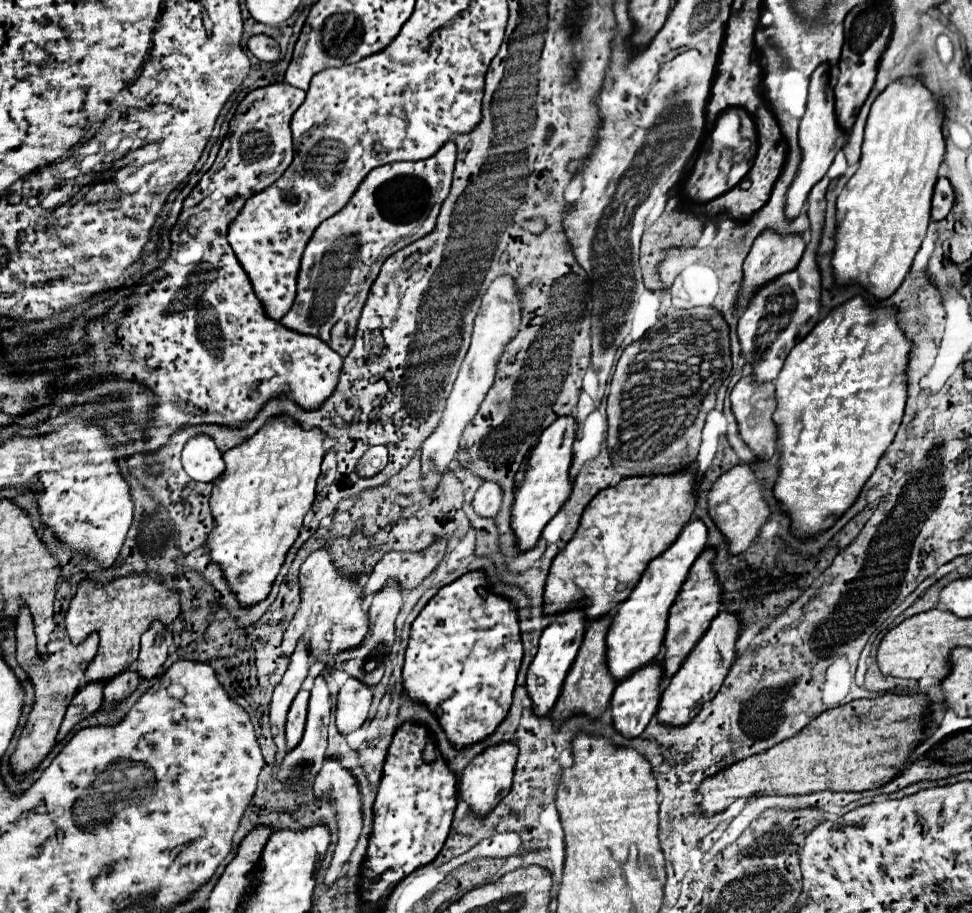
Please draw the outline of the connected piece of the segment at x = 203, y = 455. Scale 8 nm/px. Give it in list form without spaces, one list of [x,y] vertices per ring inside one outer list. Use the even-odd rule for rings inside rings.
[[[199,436],[199,438],[191,438],[185,444],[183,468],[197,482],[213,482],[225,472],[225,462],[213,438]]]

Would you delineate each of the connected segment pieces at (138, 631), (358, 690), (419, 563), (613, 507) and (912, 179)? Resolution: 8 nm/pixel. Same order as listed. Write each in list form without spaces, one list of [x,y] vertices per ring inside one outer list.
[[[153,574],[125,576],[97,588],[91,580],[83,580],[65,614],[65,630],[73,644],[81,644],[93,632],[99,634],[97,656],[93,664],[89,664],[81,688],[91,682],[107,682],[117,674],[131,670],[139,654],[141,634],[147,632],[155,620],[167,626],[177,616],[179,616],[179,596],[167,590],[165,584],[157,580],[157,576]]]
[[[349,678],[337,696],[337,730],[347,736],[355,732],[367,720],[367,712],[371,706],[371,688],[361,684],[355,678]]]
[[[437,540],[425,552],[403,554],[403,552],[389,552],[381,558],[381,562],[371,572],[367,584],[363,586],[365,598],[379,592],[389,580],[397,580],[399,588],[413,590],[417,588],[441,562],[447,550],[445,540]]]
[[[693,474],[631,476],[599,492],[585,508],[573,540],[553,558],[543,594],[543,614],[581,608],[587,620],[609,616],[629,598],[647,564],[663,554],[689,522],[695,508]]]
[[[899,80],[891,82],[885,88],[885,92],[873,102],[871,112],[869,112],[869,120],[867,120],[867,126],[865,126],[865,142],[863,142],[863,154],[861,154],[859,170],[845,184],[845,188],[841,190],[841,194],[837,198],[837,228],[835,228],[835,248],[833,248],[833,260],[831,260],[833,278],[835,278],[837,286],[849,286],[849,284],[855,282],[855,284],[863,286],[869,294],[873,294],[877,300],[885,300],[885,298],[893,296],[897,292],[897,288],[901,286],[901,282],[905,280],[905,276],[911,268],[911,262],[913,262],[915,254],[919,252],[921,242],[923,242],[925,232],[927,232],[927,226],[929,226],[931,196],[933,196],[933,188],[935,188],[935,182],[937,182],[937,170],[939,170],[939,166],[943,162],[943,154],[945,154],[945,138],[943,138],[943,132],[941,132],[941,122],[943,122],[943,112],[937,106],[937,98],[929,90],[925,90],[925,86],[919,80],[915,80],[913,84],[899,82]]]

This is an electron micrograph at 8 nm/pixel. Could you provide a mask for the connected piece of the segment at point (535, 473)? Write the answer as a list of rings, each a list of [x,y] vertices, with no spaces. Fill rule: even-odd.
[[[571,416],[557,418],[545,432],[539,436],[537,446],[521,464],[515,478],[515,502],[511,508],[511,528],[517,538],[517,548],[521,552],[531,550],[547,526],[547,522],[561,510],[565,500],[571,494],[569,468],[573,460],[573,440],[575,440],[575,420]]]

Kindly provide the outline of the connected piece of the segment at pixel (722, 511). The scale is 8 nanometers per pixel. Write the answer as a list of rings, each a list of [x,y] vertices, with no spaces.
[[[739,464],[735,468],[727,470],[711,486],[709,496],[707,496],[707,512],[713,518],[715,526],[721,530],[721,534],[725,536],[725,540],[729,544],[729,556],[737,556],[737,554],[745,552],[753,544],[755,536],[759,534],[759,528],[767,522],[769,506],[763,500],[761,492],[763,492],[761,480],[755,478],[751,466],[747,466],[747,464]]]

